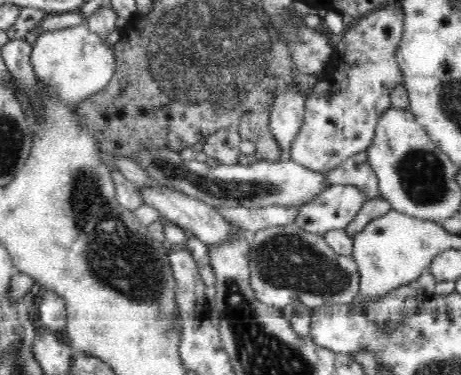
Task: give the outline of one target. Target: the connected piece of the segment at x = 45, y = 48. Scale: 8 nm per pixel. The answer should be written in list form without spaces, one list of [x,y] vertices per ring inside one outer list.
[[[77,24],[71,28],[41,32],[35,44],[31,44],[31,65],[37,80],[57,87],[57,97],[74,106],[110,84],[117,69],[115,52],[103,37],[89,30],[86,24]]]

